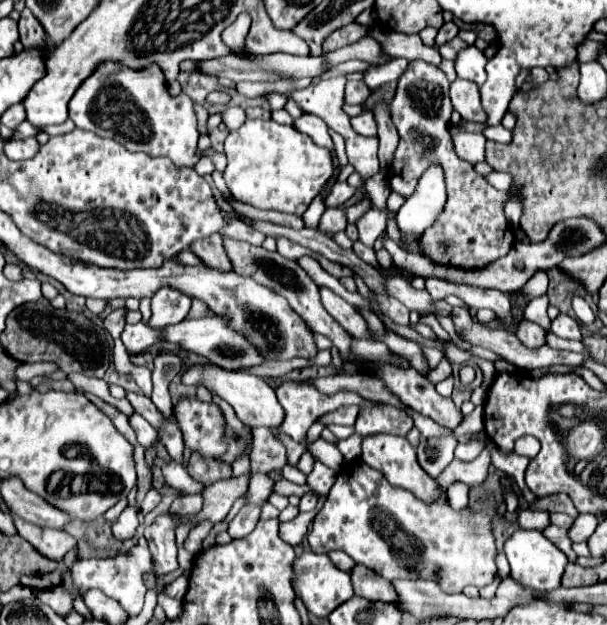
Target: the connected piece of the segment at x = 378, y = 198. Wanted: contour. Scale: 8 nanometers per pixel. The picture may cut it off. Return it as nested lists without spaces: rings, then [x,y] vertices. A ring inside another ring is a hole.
[[[377,173],[375,177],[371,175],[369,181],[365,183],[367,185],[367,193],[371,195],[371,201],[377,209],[383,209],[385,207],[385,201],[389,197],[389,183],[387,183],[387,177],[383,173]]]

